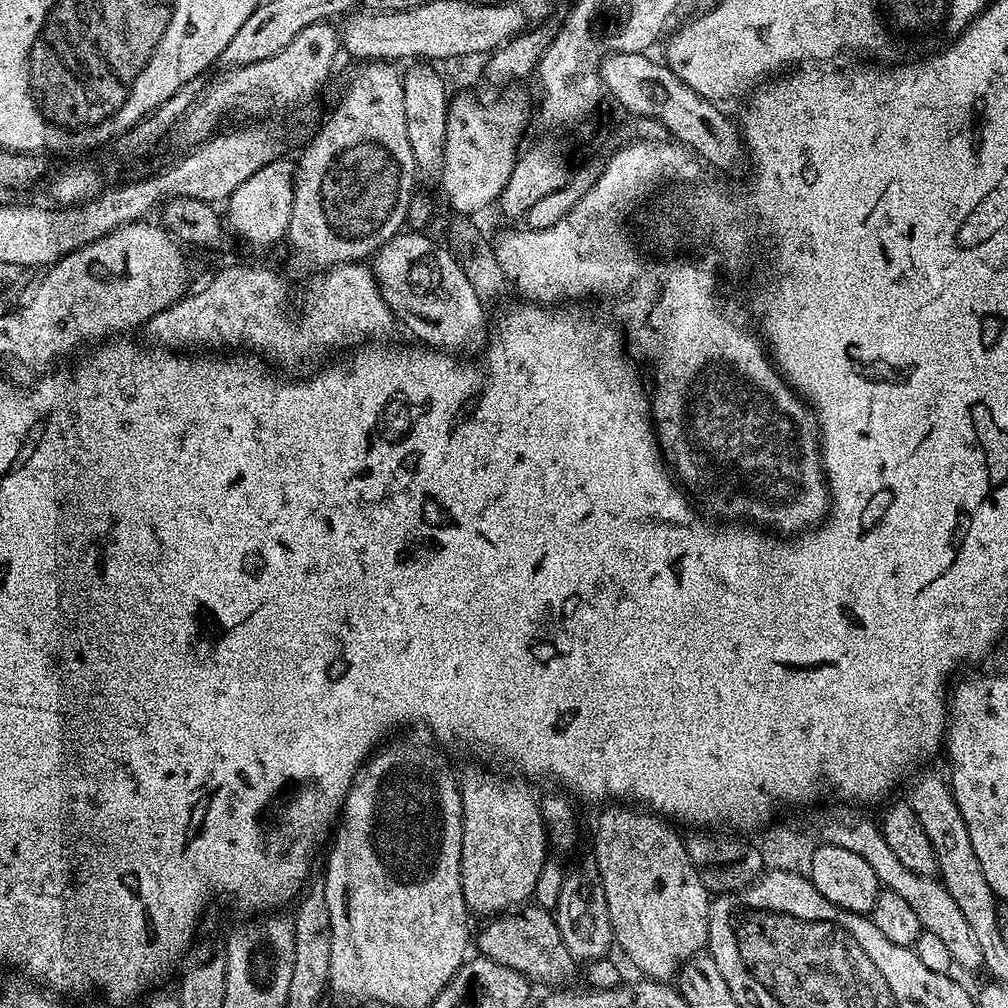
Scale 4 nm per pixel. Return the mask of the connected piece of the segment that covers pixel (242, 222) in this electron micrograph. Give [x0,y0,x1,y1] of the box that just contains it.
[226,159,297,244]

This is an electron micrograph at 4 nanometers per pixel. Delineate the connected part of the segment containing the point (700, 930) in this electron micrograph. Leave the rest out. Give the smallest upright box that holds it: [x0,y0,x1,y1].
[592,806,710,982]

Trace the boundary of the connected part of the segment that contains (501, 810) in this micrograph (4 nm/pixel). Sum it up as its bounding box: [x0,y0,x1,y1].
[459,772,549,918]

